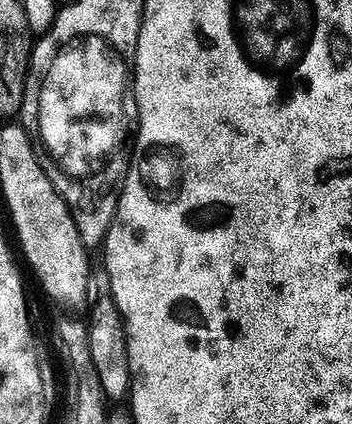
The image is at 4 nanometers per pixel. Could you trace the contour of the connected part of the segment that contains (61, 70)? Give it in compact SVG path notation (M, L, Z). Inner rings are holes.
M89 35L67 47L42 75L38 137L47 138L63 168L83 174L93 170L95 164L121 140L121 116L127 111L125 82L128 83L129 76L123 73L124 57L106 43L102 35Z

